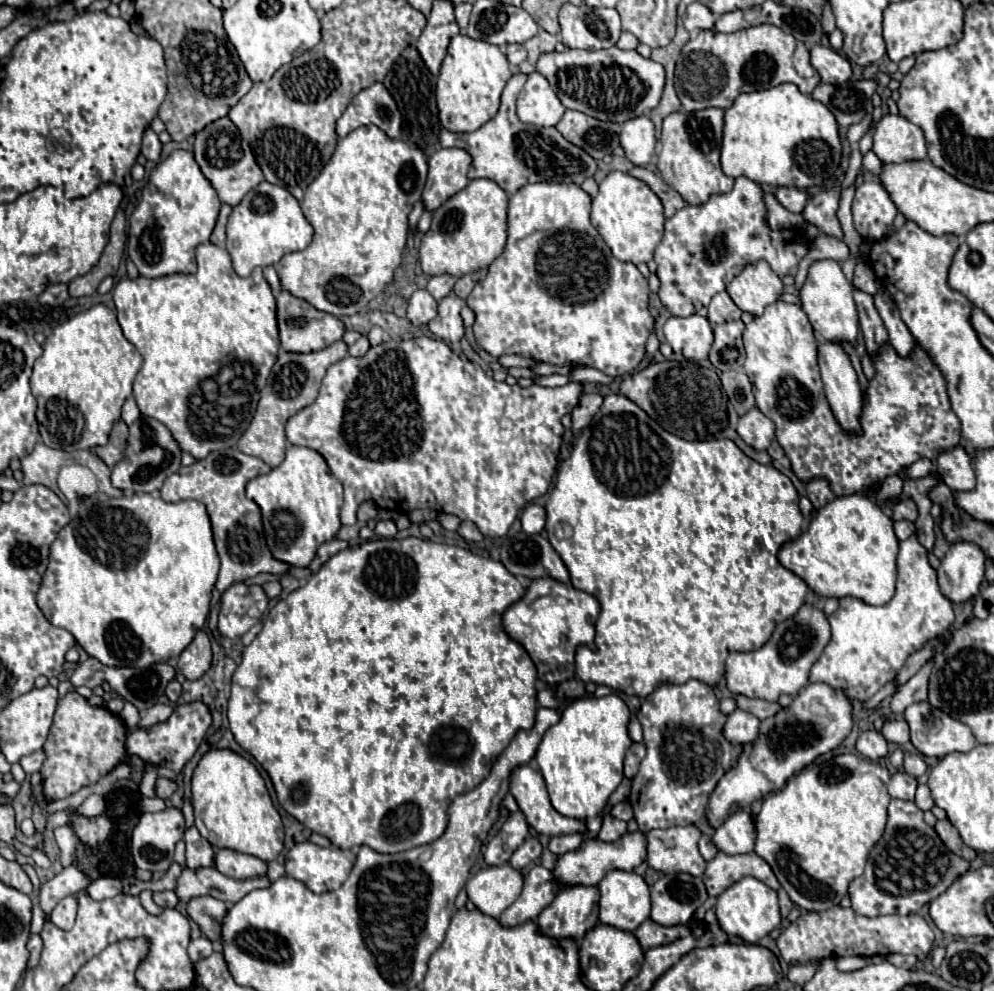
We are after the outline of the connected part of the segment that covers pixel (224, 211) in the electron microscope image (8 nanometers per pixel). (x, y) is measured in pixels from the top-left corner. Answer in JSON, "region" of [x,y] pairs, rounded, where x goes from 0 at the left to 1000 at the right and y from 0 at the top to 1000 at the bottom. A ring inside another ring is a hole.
{"region":[[[222,207],[222,215],[220,215],[220,221],[218,221],[218,227],[216,227],[216,233],[212,237],[212,243],[220,249],[226,249],[226,225],[228,225],[228,219],[232,215],[232,209],[230,207]]]}

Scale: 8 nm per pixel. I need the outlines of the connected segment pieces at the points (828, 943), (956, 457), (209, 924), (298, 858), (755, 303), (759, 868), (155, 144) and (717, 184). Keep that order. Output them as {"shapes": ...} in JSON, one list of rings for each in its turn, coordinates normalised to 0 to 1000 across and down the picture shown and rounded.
{"shapes":[[[[846,913],[826,921],[808,921],[782,948],[786,966],[792,972],[812,972],[818,968],[848,966],[848,964],[876,966],[876,964],[894,964],[894,962],[921,964],[925,970],[929,970],[937,962],[939,954],[941,954],[941,943],[933,933],[933,929],[925,923],[890,923],[876,927],[862,923],[856,915],[850,917]]],[[[967,449],[945,459],[943,477],[959,495],[979,495],[981,491],[981,475],[975,459]]],[[[210,903],[206,905],[196,905],[188,911],[188,921],[190,925],[200,931],[202,939],[212,948],[212,950],[220,950],[220,933],[222,927],[228,919],[228,913],[220,907],[214,907]]],[[[313,849],[299,851],[287,865],[289,883],[307,891],[315,901],[341,897],[349,887],[357,863],[351,857],[319,855]]],[[[770,263],[752,267],[731,290],[733,300],[745,314],[766,318],[768,312],[784,302],[788,286]]],[[[721,861],[721,865],[711,871],[711,877],[707,881],[707,891],[715,905],[723,905],[731,895],[735,895],[737,891],[741,891],[752,883],[768,889],[772,895],[780,899],[784,897],[784,889],[780,887],[776,875],[762,861],[749,861],[737,865]]],[[[148,130],[144,136],[144,146],[142,146],[142,154],[150,160],[150,162],[160,162],[160,154],[162,154],[162,142],[158,138],[158,134],[154,130]]],[[[707,110],[707,112],[681,112],[667,120],[665,132],[665,152],[661,158],[661,171],[667,183],[677,189],[693,207],[705,207],[719,195],[733,195],[737,191],[737,181],[725,171],[725,140],[727,140],[727,110]]]]}

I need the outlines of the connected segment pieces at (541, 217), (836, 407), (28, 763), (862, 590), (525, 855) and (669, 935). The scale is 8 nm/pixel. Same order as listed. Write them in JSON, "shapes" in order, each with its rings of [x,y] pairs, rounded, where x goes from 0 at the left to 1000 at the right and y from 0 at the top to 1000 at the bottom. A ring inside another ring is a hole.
{"shapes":[[[[536,185],[536,187],[524,189],[518,197],[512,199],[512,239],[510,239],[508,253],[492,267],[490,280],[486,284],[482,284],[478,288],[478,292],[474,294],[474,298],[470,300],[470,308],[478,314],[478,326],[476,326],[478,342],[490,356],[494,356],[496,360],[518,358],[518,356],[532,358],[532,360],[538,360],[540,364],[554,366],[554,368],[589,366],[591,370],[599,370],[613,380],[631,378],[643,368],[643,364],[649,358],[649,344],[659,328],[659,324],[651,312],[651,304],[653,304],[651,282],[643,275],[643,271],[637,265],[627,265],[617,259],[615,251],[609,247],[609,243],[605,241],[601,231],[595,227],[593,213],[595,213],[595,199],[578,185]]],[[[826,344],[822,348],[822,364],[824,364],[824,372],[826,372],[826,382],[830,388],[830,399],[834,403],[834,409],[836,409],[844,429],[852,435],[864,437],[864,417],[866,417],[866,409],[868,409],[868,397],[866,397],[864,382],[862,382],[858,368],[856,368],[854,358],[850,356],[846,346]]],[[[35,758],[33,762],[21,766],[21,774],[25,776],[27,782],[31,782],[31,780],[35,780],[35,778],[41,778],[43,770],[45,770],[45,758]]],[[[860,497],[824,514],[814,534],[786,552],[784,566],[824,602],[860,602],[874,610],[890,610],[900,600],[902,556],[898,526],[874,502]]],[[[532,845],[532,847],[528,847],[526,853],[514,863],[512,873],[514,873],[516,877],[520,877],[520,879],[528,879],[530,873],[534,873],[534,871],[540,869],[540,865],[544,863],[544,857],[546,857],[544,851],[542,851],[540,847]]],[[[649,927],[641,939],[639,946],[645,952],[645,956],[651,960],[655,956],[663,956],[669,952],[677,952],[683,946],[689,946],[691,937],[687,933],[677,933],[677,935],[667,935],[663,931],[657,931],[655,927]]]]}

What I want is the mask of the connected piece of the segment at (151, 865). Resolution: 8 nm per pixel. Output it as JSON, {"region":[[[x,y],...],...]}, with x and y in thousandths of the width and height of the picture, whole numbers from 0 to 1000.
{"region":[[[178,814],[142,822],[134,837],[132,861],[140,877],[168,879],[174,871],[176,853],[184,847],[186,824]]]}

